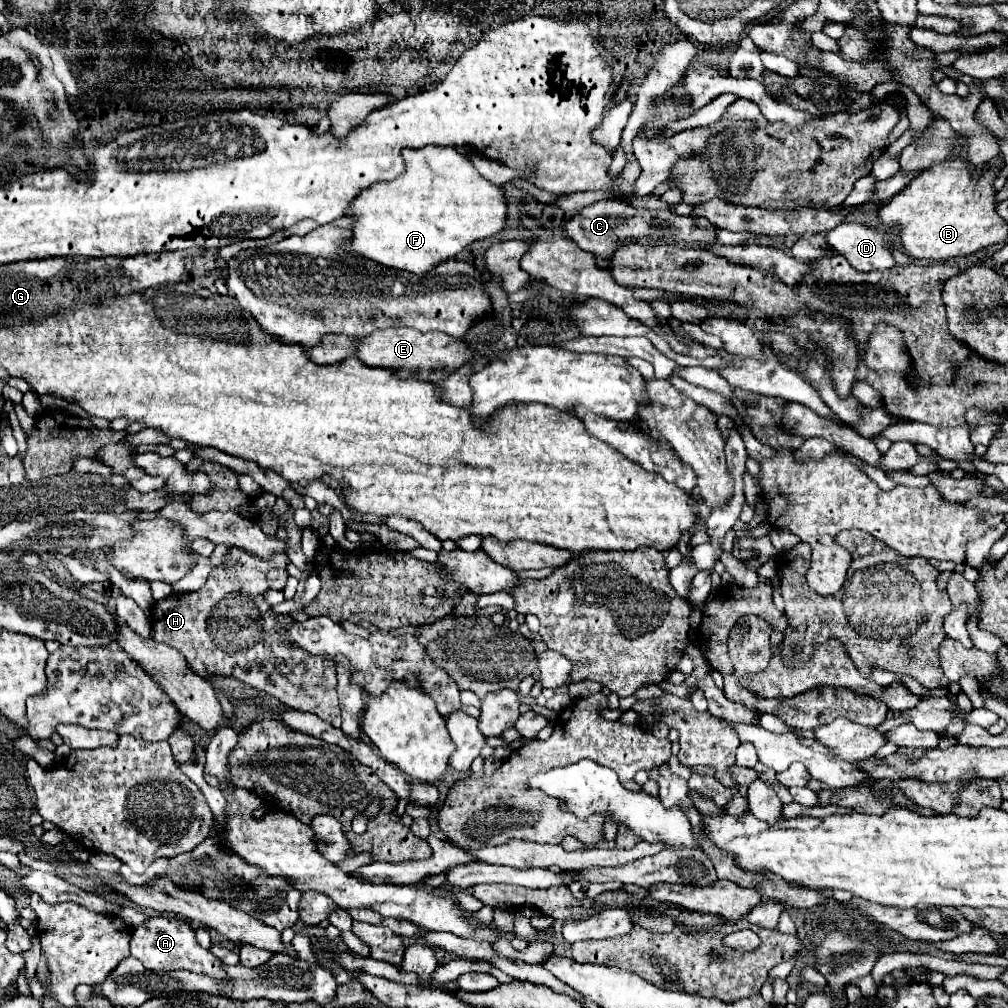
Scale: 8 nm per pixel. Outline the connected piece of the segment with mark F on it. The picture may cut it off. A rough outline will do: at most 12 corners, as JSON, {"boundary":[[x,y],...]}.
{"boundary":[[454,146],[364,190],[352,252],[426,274],[506,226]]}

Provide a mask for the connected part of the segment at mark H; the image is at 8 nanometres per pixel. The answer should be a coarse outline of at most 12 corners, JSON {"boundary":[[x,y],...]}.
{"boundary":[[230,548],[152,610],[154,640],[340,726],[334,666],[282,644],[262,560]]}

